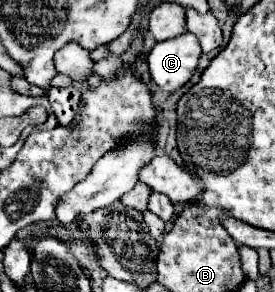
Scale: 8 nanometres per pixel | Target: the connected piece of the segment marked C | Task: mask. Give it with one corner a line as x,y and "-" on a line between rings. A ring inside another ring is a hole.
190,32
176,36
172,40
158,42
148,54
148,68
152,80
158,88
166,92
180,90
198,68
198,58
202,50

